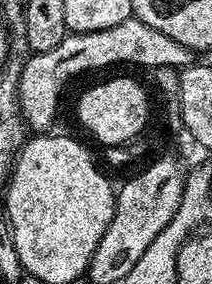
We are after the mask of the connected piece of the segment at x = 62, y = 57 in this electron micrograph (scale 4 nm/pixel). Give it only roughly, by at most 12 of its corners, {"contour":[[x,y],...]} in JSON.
{"contour":[[130,17],[24,60],[21,115],[50,130],[72,75],[130,63],[192,67],[195,52]]}

